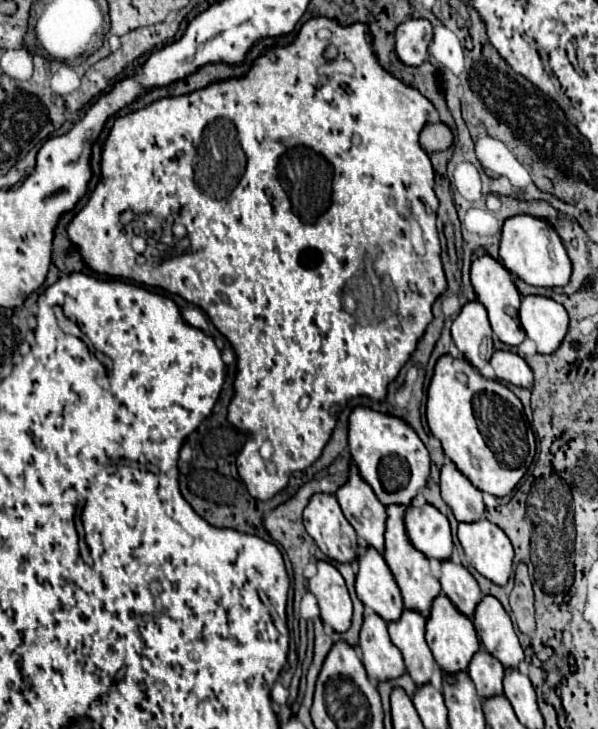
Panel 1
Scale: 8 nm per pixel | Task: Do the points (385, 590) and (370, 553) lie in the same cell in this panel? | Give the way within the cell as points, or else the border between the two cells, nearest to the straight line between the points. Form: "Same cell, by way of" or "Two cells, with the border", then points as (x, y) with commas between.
Same cell, by way of (381, 572)

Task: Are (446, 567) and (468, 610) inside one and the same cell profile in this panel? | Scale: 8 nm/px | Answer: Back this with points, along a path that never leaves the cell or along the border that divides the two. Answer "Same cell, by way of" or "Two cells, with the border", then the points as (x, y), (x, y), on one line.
Same cell, by way of (460, 589)

